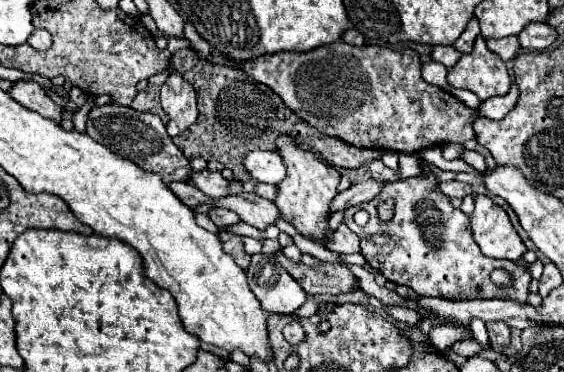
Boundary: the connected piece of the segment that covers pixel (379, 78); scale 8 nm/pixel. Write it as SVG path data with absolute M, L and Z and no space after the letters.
M336 41L306 53L274 53L248 61L236 61L236 65L254 81L272 87L276 95L280 95L280 99L308 125L354 147L418 153L432 145L464 143L474 139L472 119L478 117L476 109L466 107L444 89L426 83L420 75L420 59L414 49L394 51L388 47L354 47L344 41Z

